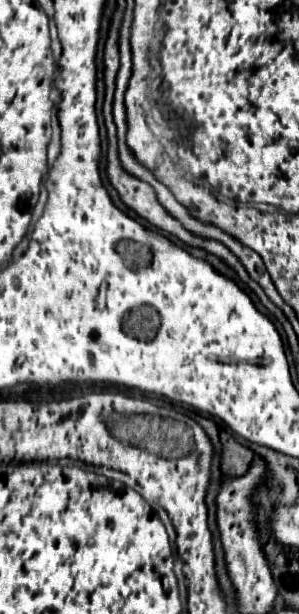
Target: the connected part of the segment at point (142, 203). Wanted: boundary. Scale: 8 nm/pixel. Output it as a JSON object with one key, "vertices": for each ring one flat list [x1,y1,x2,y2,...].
{"vertices":[[106,124,106,132,108,132,108,152,106,152,108,164,106,164,106,176,108,176,110,184,114,186,114,190,118,192,122,204,124,204,126,208,134,210,140,218,148,220,152,226,156,226,156,228,160,228,160,230,164,230,164,232,174,234,174,236,180,238,184,244,188,244,188,246,192,246,192,248,200,248,200,250,204,250,204,252,210,252,210,254,218,256,222,262,226,262,226,264,234,270,234,266,238,266,240,260,238,260,236,256,232,256,232,252,228,252,226,246,218,244,216,240,204,240,204,238,198,238,198,236,192,236,190,232,186,232,186,230,180,226,180,222,174,220,174,218,158,204,156,194,154,194,154,190,152,190,150,184,146,184,146,182,142,182,142,180,138,180,138,178,134,178,134,176,130,176,130,174,126,174,126,172,122,170,122,166,120,166,120,162,118,162,118,152,116,152,116,126,114,126,114,124]]}

